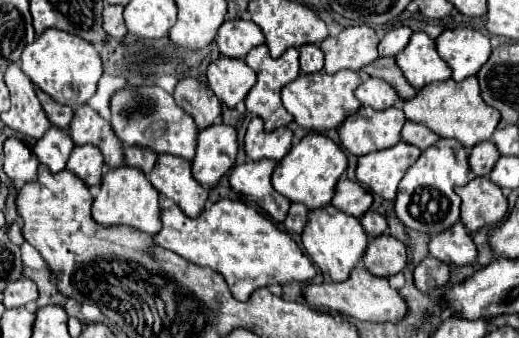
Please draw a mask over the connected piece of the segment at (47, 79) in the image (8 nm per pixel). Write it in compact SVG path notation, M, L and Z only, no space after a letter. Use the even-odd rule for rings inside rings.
M47 28L47 32L43 32L33 44L23 50L21 70L37 84L39 90L49 94L55 102L73 108L85 104L93 96L93 92L97 90L97 82L103 74L101 58L95 52L93 44L87 44L85 40L79 40L79 36L71 36L55 28ZM67 88L73 94L67 94Z

